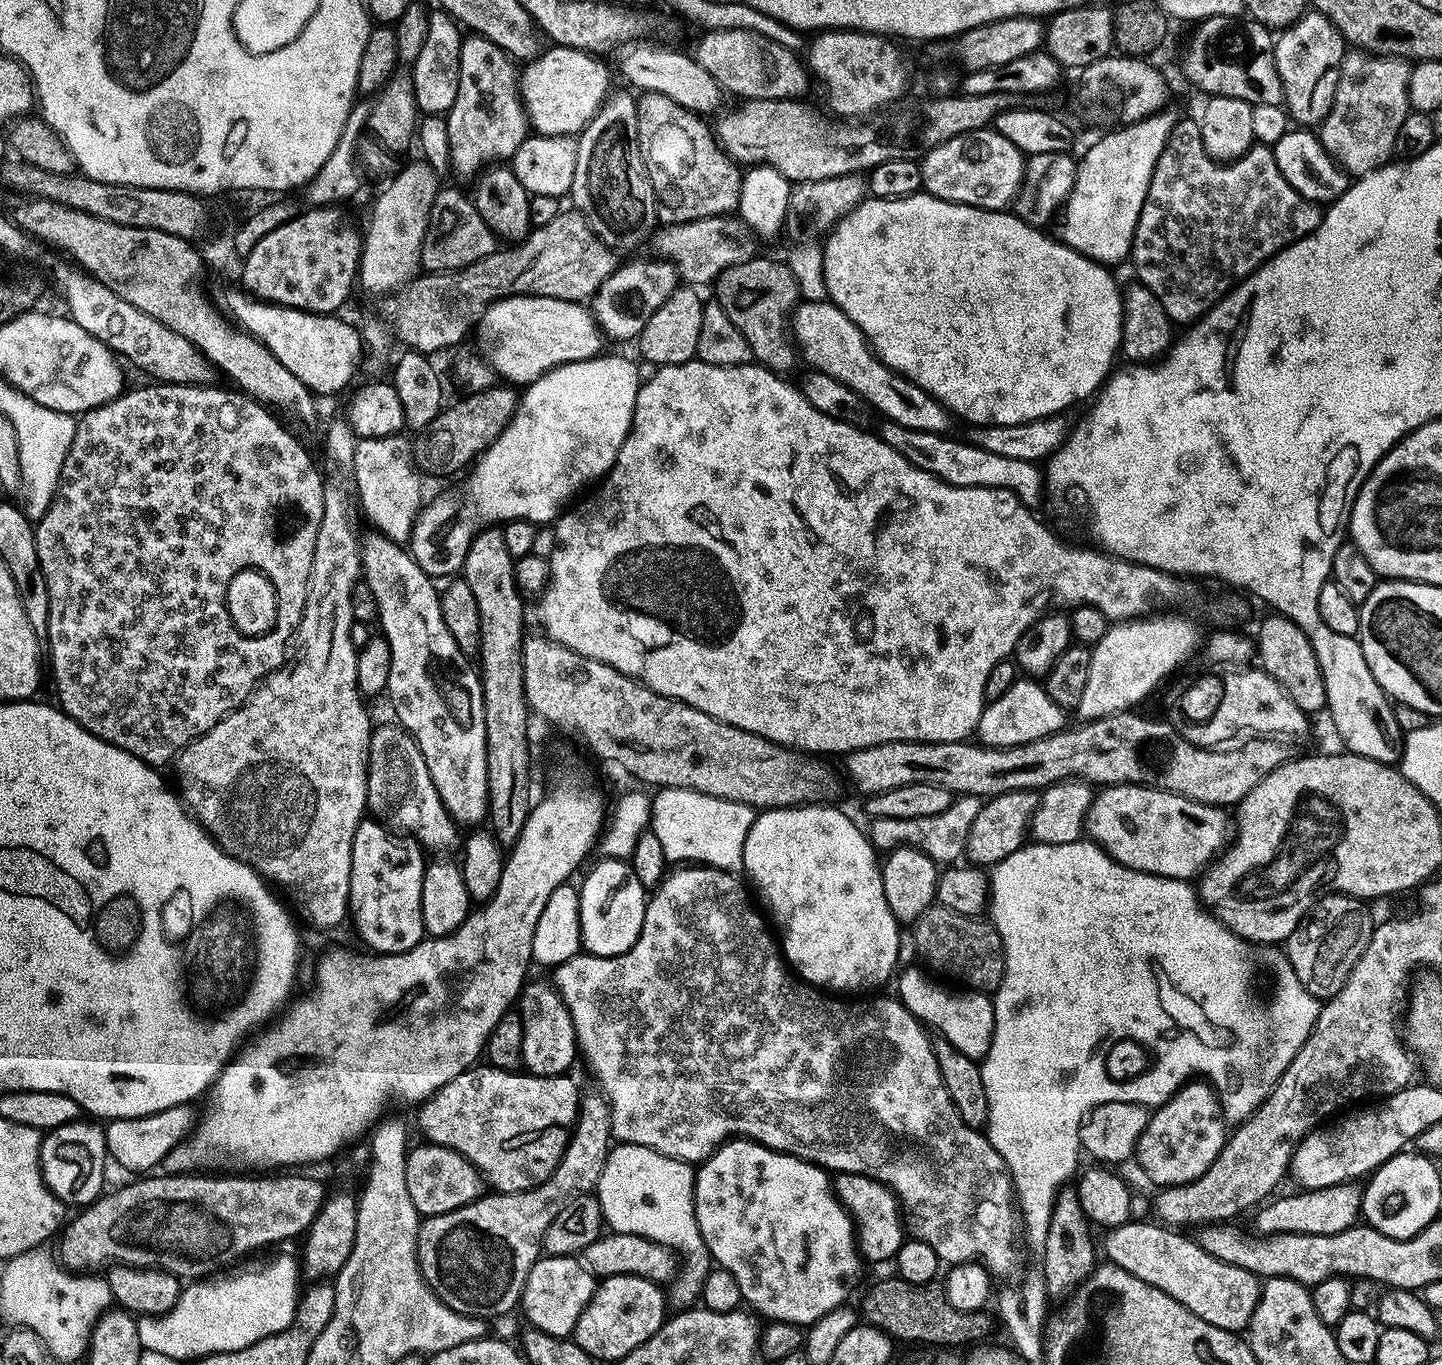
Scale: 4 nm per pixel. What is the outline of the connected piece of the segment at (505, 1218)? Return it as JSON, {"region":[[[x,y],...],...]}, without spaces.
{"region":[[[581,1095],[580,1113],[576,1116],[576,1127],[570,1132],[568,1149],[546,1182],[529,1192],[496,1192],[492,1196],[484,1194],[454,1212],[421,1219],[416,1239],[416,1260],[425,1282],[447,1308],[453,1308],[461,1316],[489,1318],[504,1316],[512,1307],[516,1308],[521,1303],[526,1278],[542,1256],[544,1235],[550,1222],[554,1222],[554,1218],[558,1218],[560,1211],[576,1196],[595,1193],[598,1178],[602,1178],[602,1170],[606,1170],[606,1158],[613,1143],[612,1110],[603,1095],[595,1095]]]}

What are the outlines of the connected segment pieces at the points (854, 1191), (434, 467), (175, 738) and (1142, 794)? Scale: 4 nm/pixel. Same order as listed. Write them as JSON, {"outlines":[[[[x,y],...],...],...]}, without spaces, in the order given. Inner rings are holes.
{"outlines":[[[[839,1173],[835,1177],[834,1187],[840,1204],[852,1215],[856,1225],[858,1247],[861,1257],[868,1260],[891,1261],[906,1239],[906,1220],[896,1195],[882,1182],[866,1178],[862,1174]]],[[[497,386],[465,395],[457,404],[447,405],[446,410],[432,419],[423,433],[424,441],[418,444],[418,460],[424,463],[425,473],[440,476],[443,472],[467,469],[502,434],[516,412],[518,392],[512,386]]],[[[152,382],[149,388],[125,391],[116,400],[83,413],[76,421],[76,433],[61,467],[56,495],[34,524],[40,577],[46,582],[50,600],[46,656],[52,659],[52,680],[56,683],[56,696],[60,699],[58,707],[90,734],[101,736],[107,744],[118,746],[153,766],[171,765],[187,744],[194,743],[222,717],[239,708],[260,681],[285,663],[286,649],[295,637],[296,627],[304,613],[310,566],[314,562],[314,542],[318,542],[324,513],[324,480],[311,454],[259,401],[240,390],[228,393],[224,388],[208,387],[212,386],[179,385],[178,392],[192,400],[192,408],[172,408],[173,385]],[[243,574],[260,576],[272,590],[274,610],[268,620],[268,630],[244,632],[232,616],[226,594],[228,584],[234,578],[243,577]]],[[[1114,784],[1095,795],[1086,830],[1095,843],[1128,869],[1190,880],[1201,875],[1227,847],[1232,836],[1232,818],[1226,813],[1221,805],[1196,803],[1160,788]]]]}

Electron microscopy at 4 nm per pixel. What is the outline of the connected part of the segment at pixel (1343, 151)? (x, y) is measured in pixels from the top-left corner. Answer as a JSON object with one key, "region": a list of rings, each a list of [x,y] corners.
{"region":[[[1359,50],[1345,55],[1334,106],[1330,106],[1330,114],[1319,125],[1318,135],[1322,146],[1349,177],[1359,178],[1378,170],[1396,156],[1398,129],[1410,110],[1408,83],[1411,73],[1409,61],[1399,56],[1378,56]]]}

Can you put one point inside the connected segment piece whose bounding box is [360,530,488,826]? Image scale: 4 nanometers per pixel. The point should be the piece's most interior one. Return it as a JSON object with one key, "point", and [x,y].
{"point":[436,691]}

